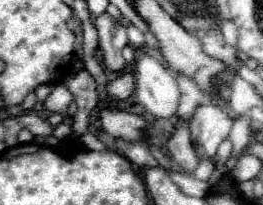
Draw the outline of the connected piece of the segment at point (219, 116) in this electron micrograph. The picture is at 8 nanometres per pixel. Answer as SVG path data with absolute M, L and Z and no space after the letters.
M205 103L203 107L199 107L199 111L195 111L195 115L189 123L191 141L193 141L195 153L199 157L199 165L193 171L195 177L207 175L209 178L211 169L213 169L213 159L217 155L217 147L221 145L221 141L227 139L231 125L233 125L233 119L219 105Z

